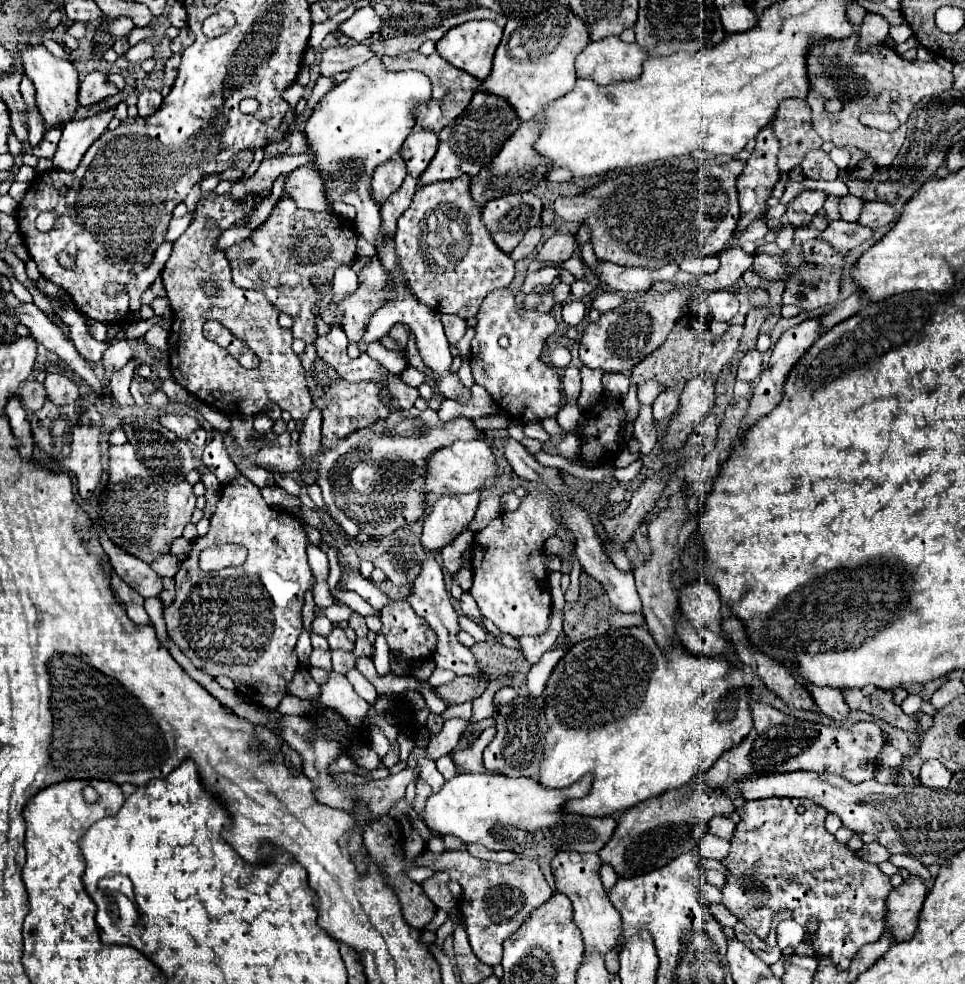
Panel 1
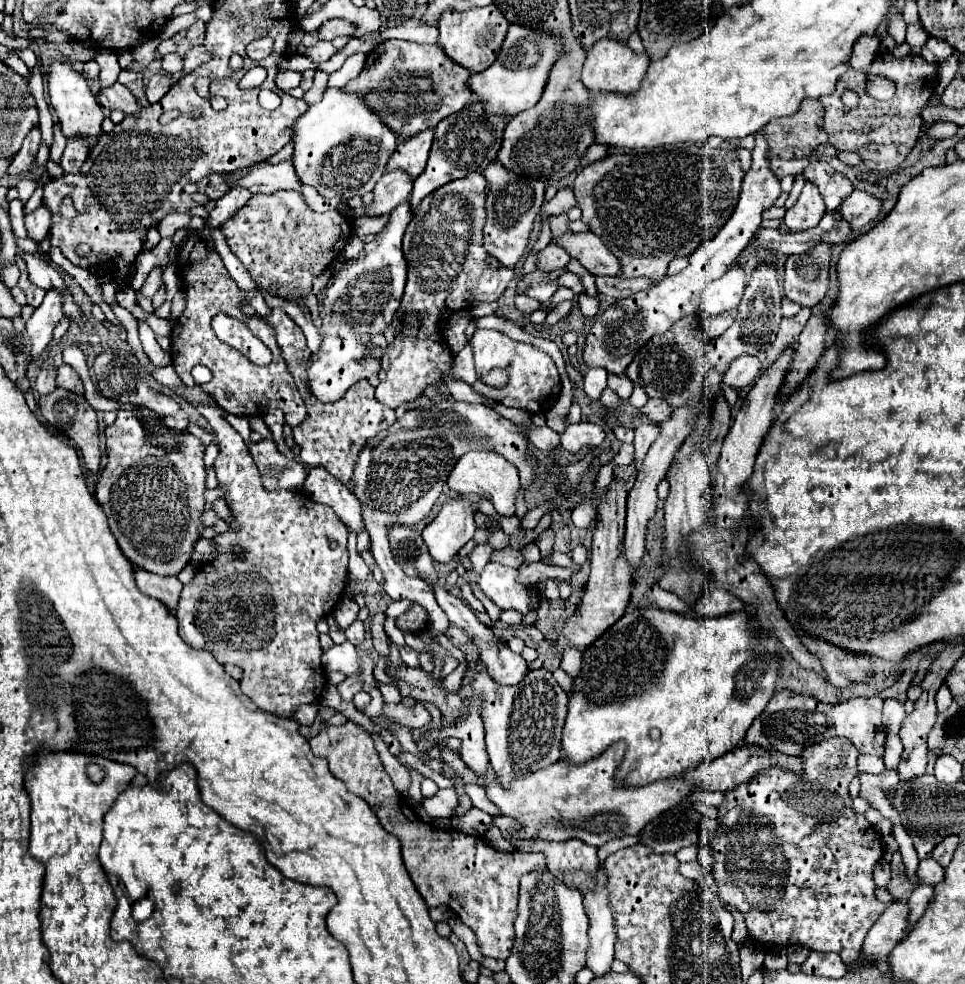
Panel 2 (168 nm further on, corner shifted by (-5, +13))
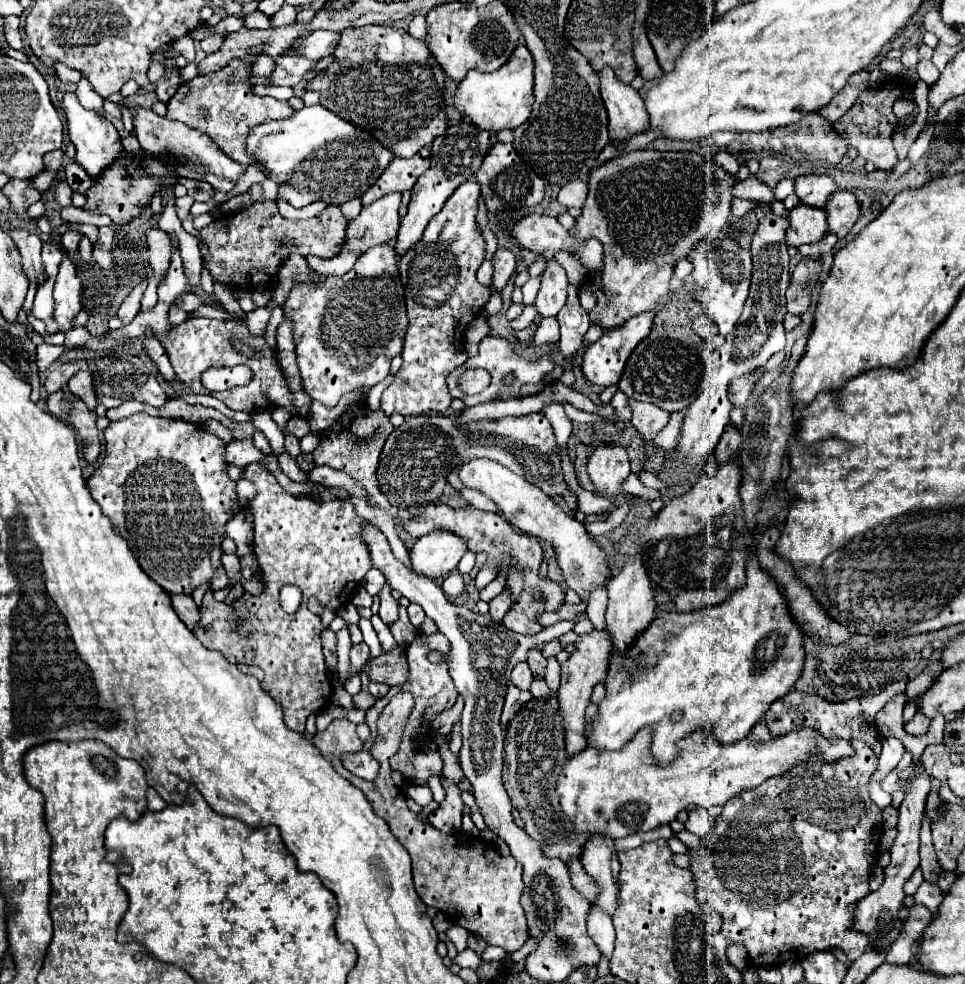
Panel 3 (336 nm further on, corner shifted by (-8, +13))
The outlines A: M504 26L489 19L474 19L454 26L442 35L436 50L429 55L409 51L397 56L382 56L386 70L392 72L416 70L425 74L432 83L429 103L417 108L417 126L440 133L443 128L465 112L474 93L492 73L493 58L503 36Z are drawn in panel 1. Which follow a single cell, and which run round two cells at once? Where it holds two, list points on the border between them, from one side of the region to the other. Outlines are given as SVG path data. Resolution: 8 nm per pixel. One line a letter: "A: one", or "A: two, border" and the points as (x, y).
A: two, border (435, 51), (449, 63), (467, 71), (480, 81)

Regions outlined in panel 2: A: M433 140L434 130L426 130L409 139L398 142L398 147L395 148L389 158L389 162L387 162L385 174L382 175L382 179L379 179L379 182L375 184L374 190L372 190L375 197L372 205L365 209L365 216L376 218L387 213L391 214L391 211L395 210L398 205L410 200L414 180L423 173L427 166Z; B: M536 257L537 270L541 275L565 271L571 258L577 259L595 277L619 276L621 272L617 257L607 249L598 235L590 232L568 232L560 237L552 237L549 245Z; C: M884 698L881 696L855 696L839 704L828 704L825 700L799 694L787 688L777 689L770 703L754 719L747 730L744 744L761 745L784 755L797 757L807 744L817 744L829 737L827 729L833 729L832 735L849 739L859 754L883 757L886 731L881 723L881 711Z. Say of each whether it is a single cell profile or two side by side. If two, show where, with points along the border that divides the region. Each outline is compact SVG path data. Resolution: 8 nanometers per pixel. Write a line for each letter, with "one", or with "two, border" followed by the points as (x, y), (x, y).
A: two, border (386, 172), (400, 169), (413, 180)
B: two, border (551, 241), (562, 247), (572, 257)
C: one

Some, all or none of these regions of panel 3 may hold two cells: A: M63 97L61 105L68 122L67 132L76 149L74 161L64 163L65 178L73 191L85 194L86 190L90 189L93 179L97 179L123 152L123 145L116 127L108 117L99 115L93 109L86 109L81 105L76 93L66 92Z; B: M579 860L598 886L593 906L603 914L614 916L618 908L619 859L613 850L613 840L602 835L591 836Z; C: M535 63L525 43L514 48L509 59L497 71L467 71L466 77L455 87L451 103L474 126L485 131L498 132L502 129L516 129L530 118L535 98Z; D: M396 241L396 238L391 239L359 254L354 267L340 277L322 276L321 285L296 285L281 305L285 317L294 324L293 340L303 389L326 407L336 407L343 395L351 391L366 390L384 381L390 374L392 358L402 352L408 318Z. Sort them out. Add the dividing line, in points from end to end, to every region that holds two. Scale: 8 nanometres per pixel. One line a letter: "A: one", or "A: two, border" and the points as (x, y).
A: two, border (74, 160), (84, 170), (92, 180)
B: one
C: one
D: one

